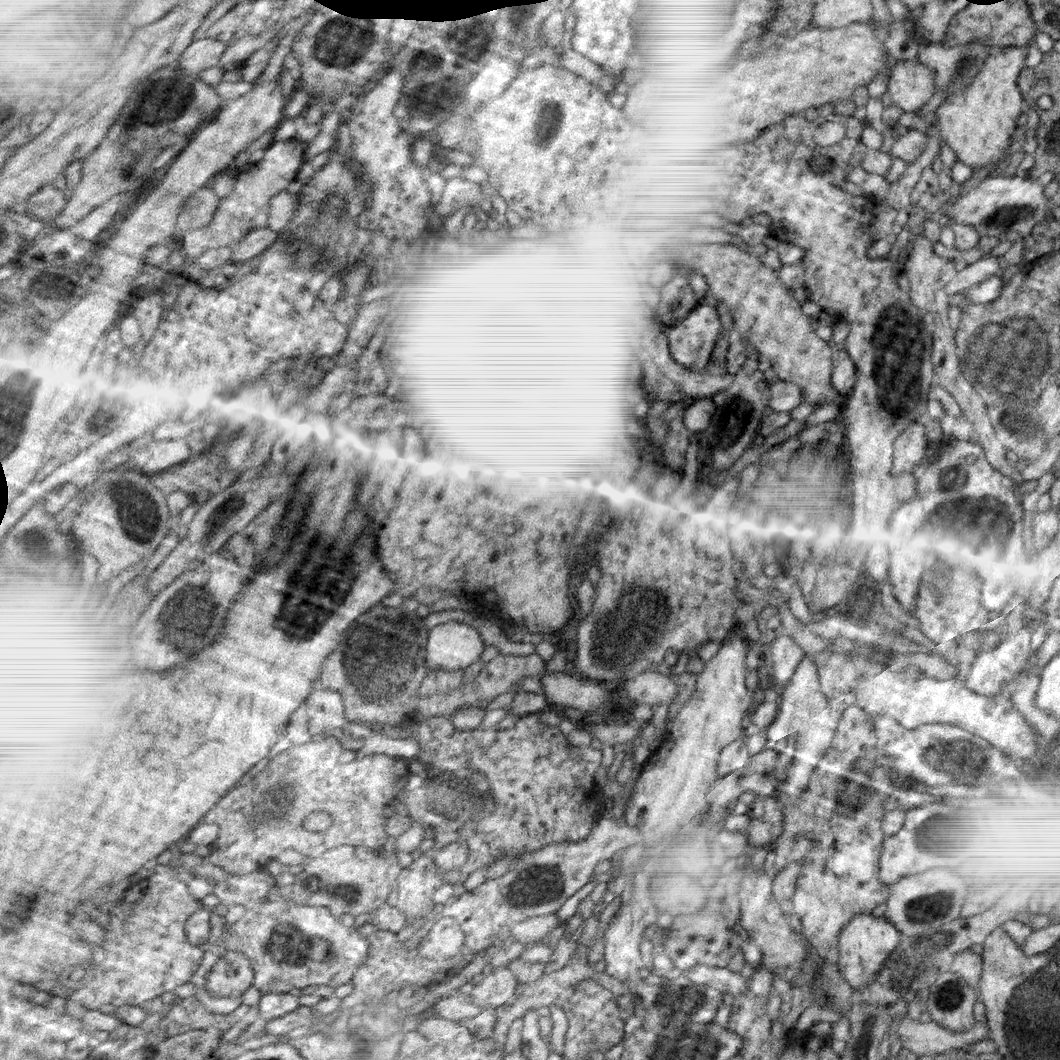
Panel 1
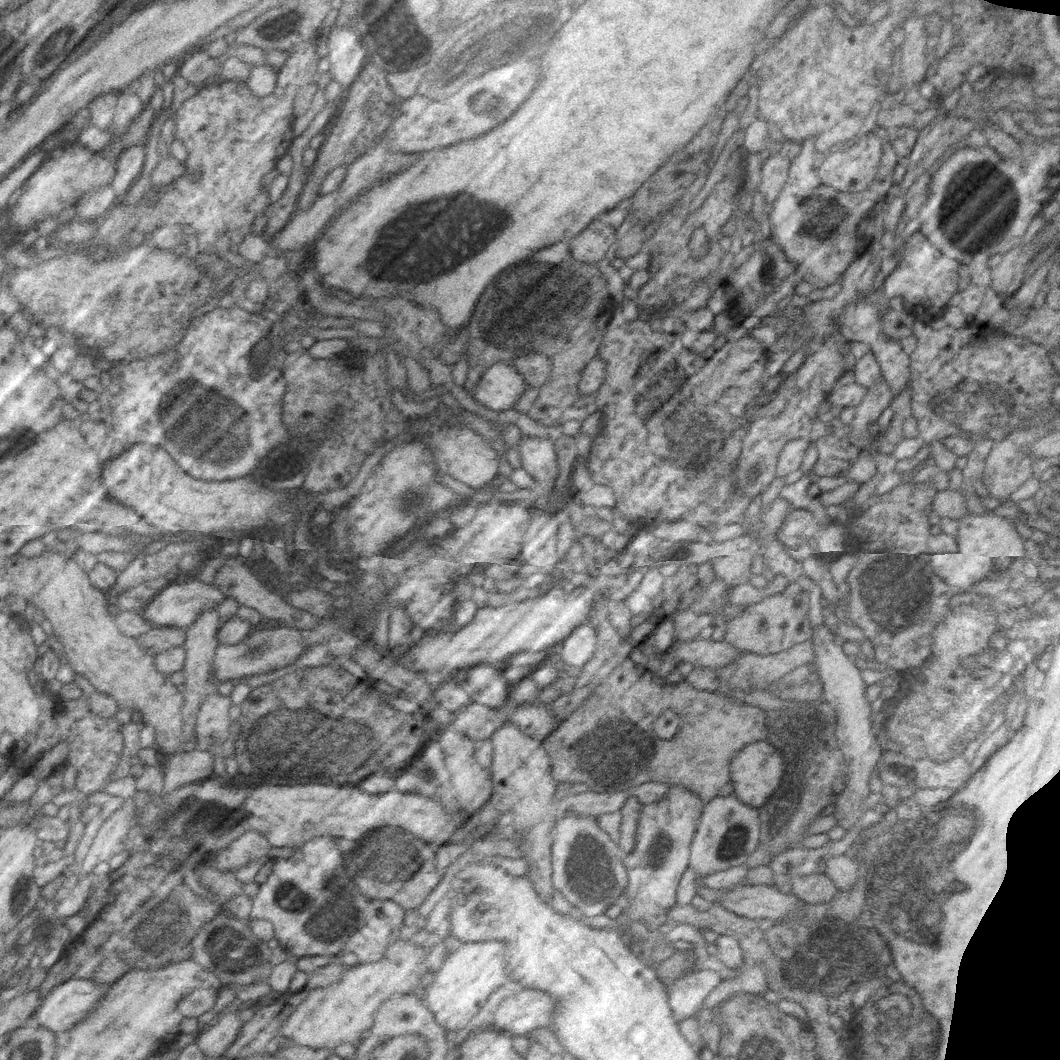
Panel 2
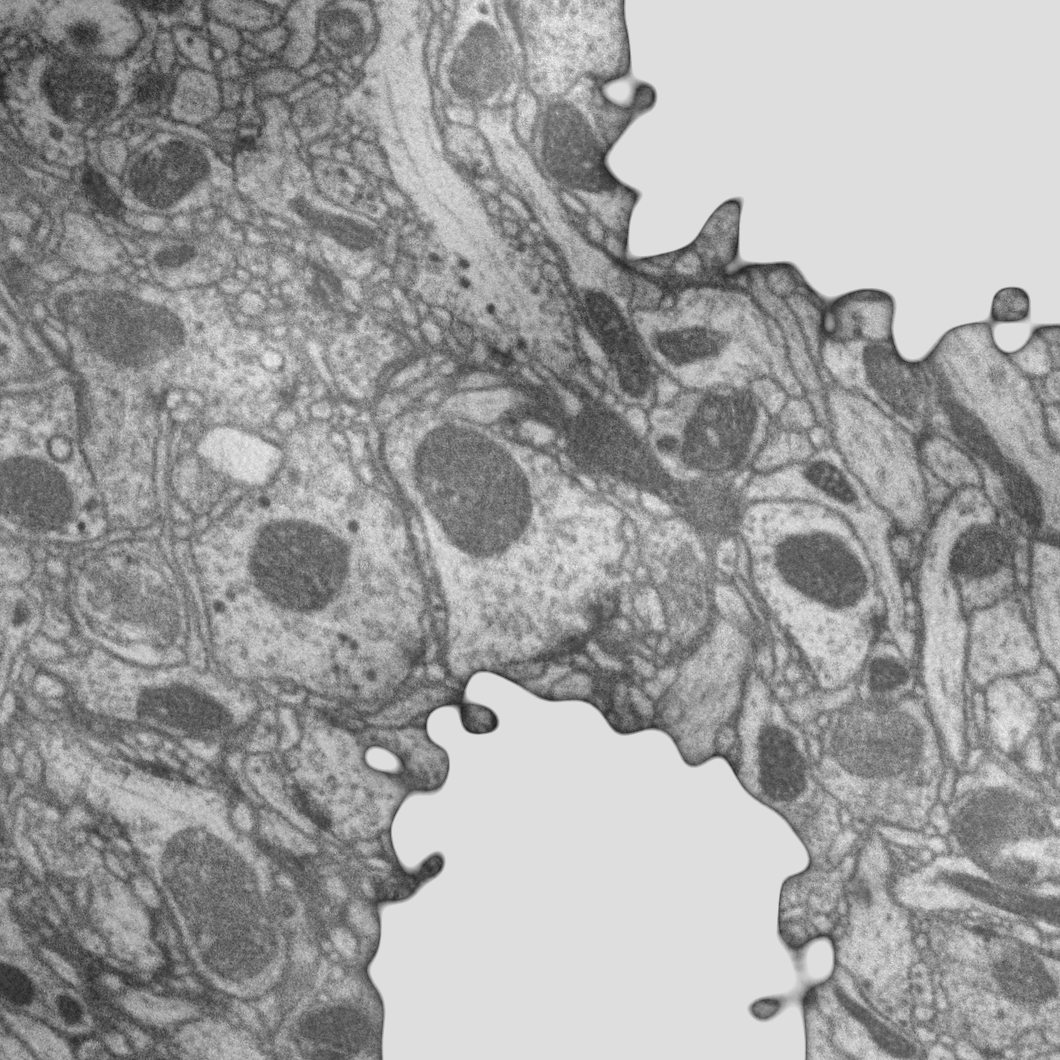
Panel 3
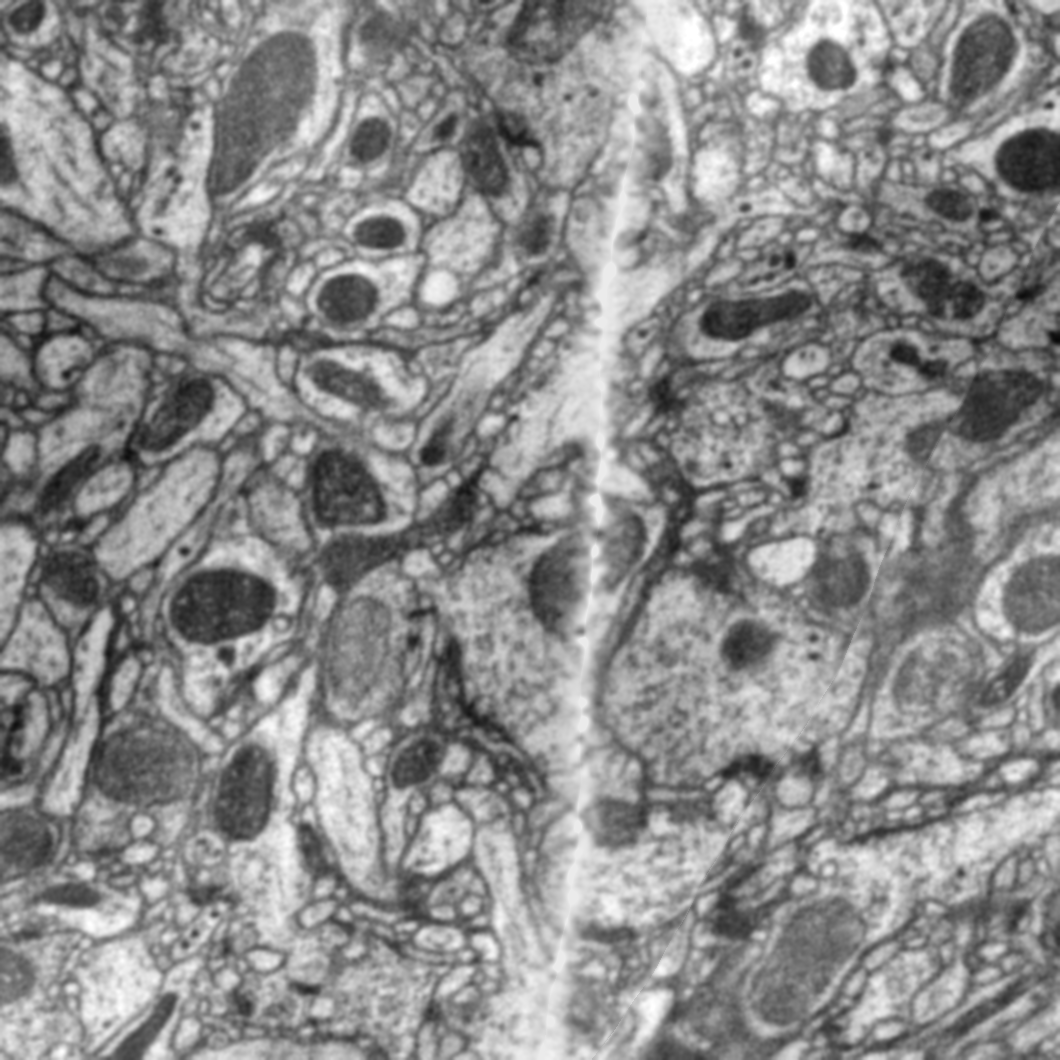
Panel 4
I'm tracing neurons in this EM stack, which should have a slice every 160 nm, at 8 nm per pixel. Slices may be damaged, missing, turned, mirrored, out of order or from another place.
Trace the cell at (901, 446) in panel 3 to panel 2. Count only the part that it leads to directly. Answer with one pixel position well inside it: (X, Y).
(336, 1013)

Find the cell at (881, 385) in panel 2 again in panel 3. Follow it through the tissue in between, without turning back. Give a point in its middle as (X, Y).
(372, 160)

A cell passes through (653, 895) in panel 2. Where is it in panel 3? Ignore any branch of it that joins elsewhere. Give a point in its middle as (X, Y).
(568, 145)

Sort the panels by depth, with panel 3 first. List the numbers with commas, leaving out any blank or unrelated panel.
3, 4, 1, 2

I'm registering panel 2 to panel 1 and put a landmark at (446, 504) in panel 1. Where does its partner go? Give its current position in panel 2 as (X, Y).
(376, 352)

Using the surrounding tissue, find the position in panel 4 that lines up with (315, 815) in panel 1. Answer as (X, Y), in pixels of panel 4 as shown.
(927, 429)

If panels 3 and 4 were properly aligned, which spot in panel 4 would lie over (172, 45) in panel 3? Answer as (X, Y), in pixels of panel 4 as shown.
(950, 157)

